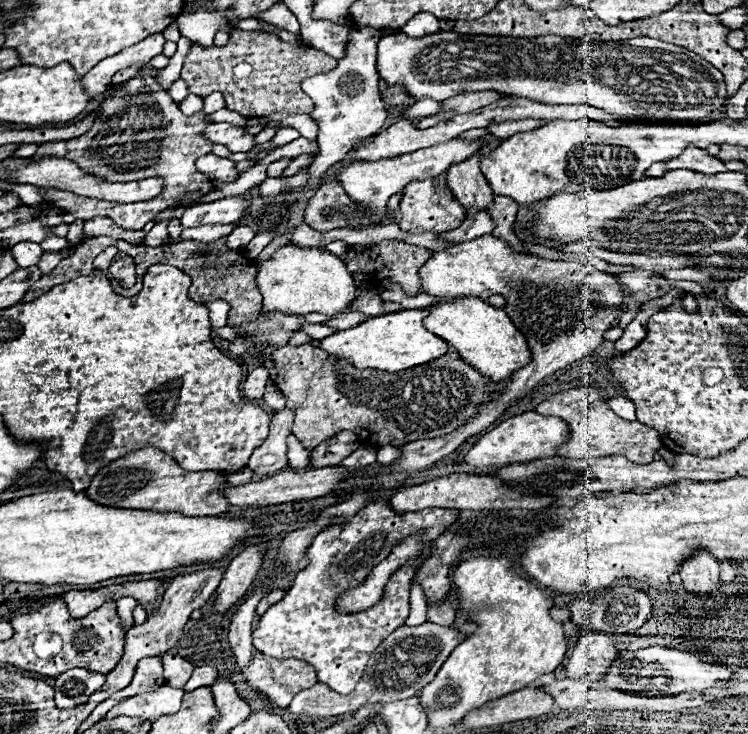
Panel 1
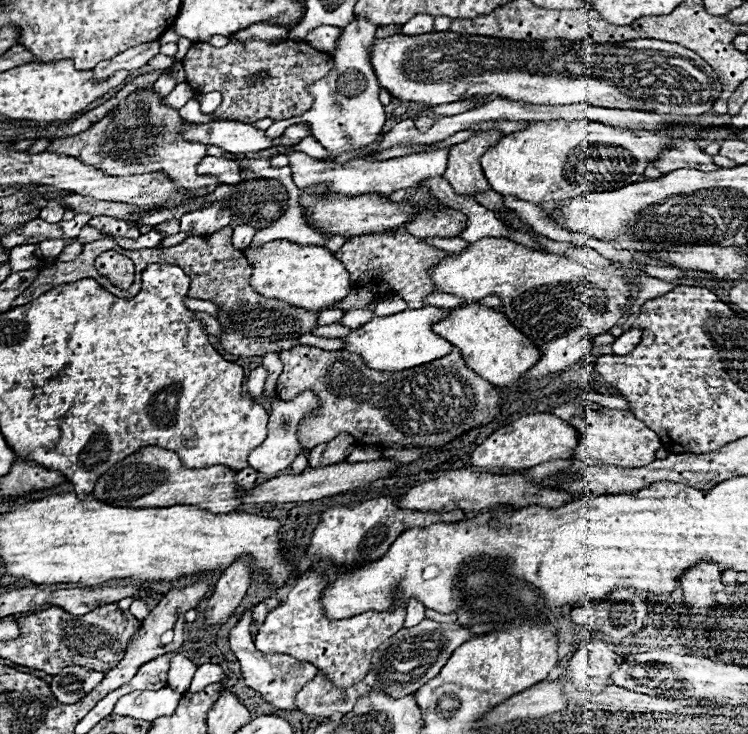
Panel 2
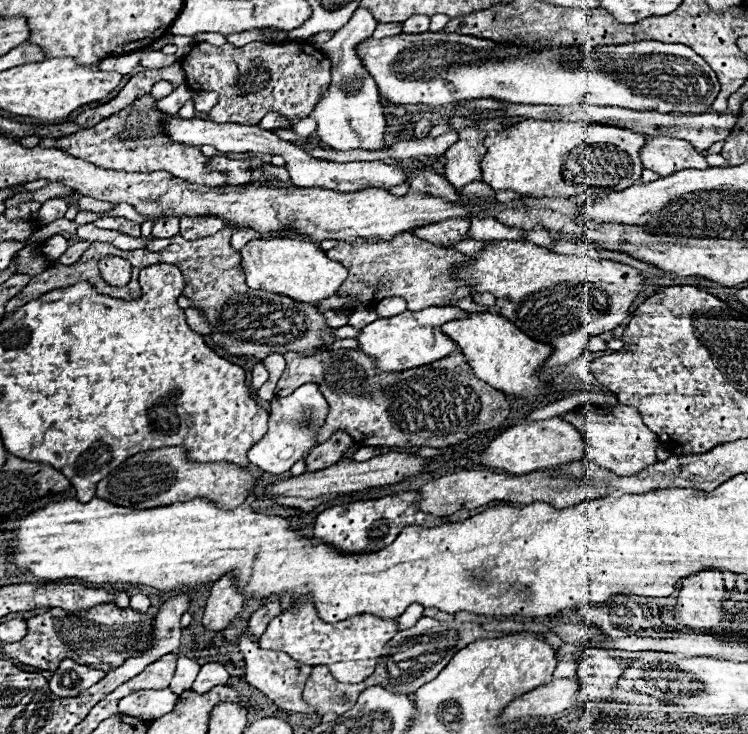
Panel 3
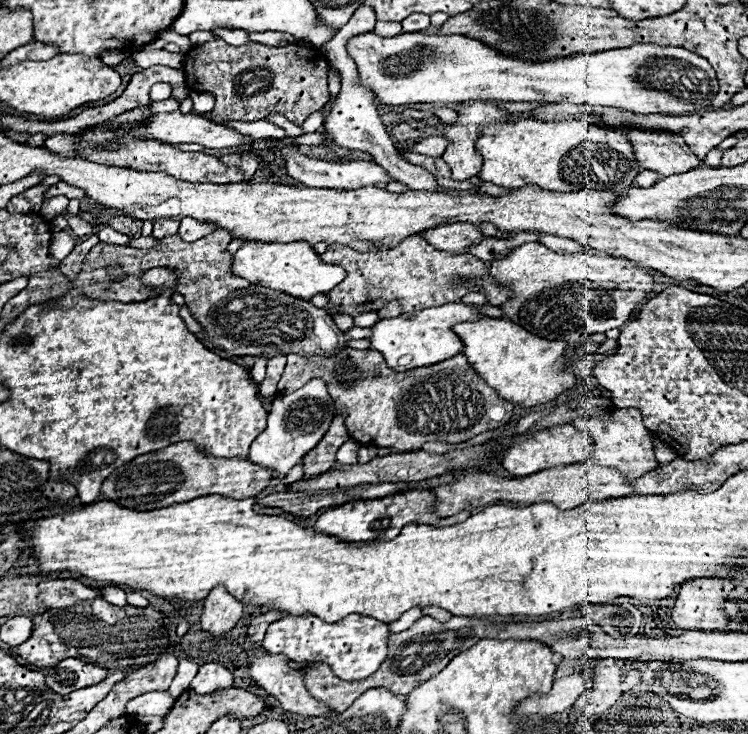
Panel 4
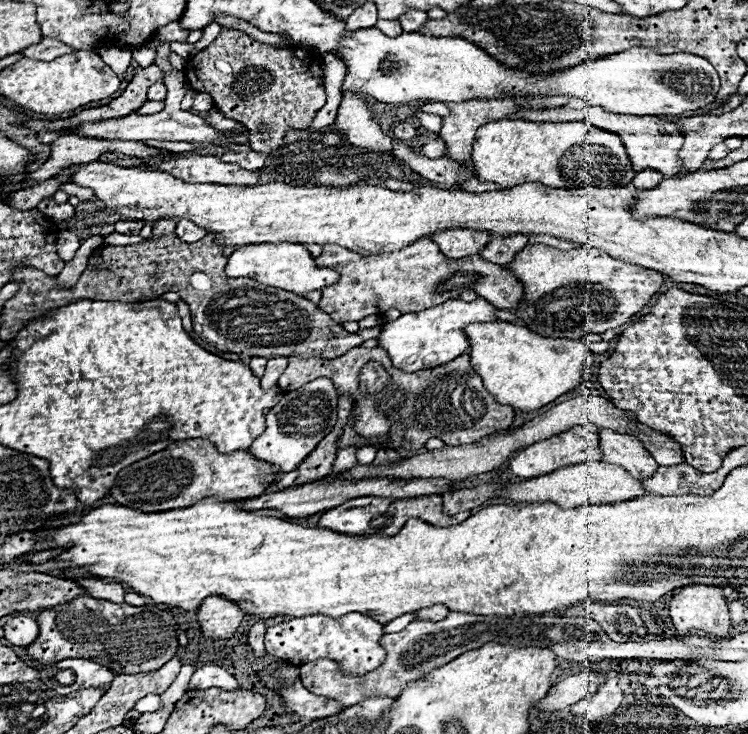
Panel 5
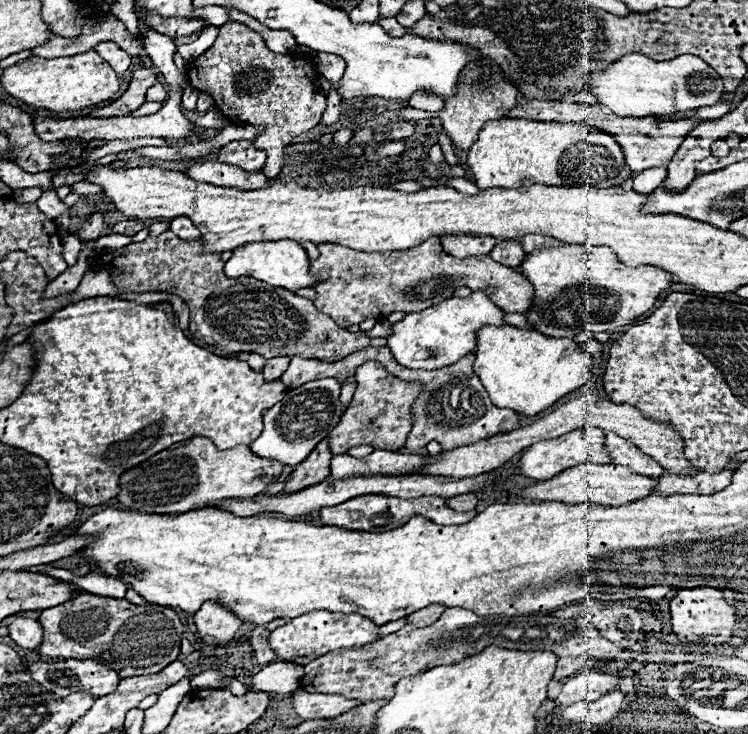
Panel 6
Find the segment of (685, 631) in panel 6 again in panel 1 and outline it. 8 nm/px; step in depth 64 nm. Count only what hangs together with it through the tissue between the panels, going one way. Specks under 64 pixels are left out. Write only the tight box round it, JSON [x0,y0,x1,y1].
[678,548,720,594]

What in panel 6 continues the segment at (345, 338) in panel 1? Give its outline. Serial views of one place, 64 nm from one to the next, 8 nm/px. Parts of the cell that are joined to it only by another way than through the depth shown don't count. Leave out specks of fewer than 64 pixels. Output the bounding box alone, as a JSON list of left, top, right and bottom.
[386,292,504,370]

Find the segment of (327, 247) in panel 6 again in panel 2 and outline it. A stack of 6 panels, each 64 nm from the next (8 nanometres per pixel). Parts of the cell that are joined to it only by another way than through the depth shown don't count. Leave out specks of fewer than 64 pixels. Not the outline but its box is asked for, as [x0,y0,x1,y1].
[334,228,446,308]

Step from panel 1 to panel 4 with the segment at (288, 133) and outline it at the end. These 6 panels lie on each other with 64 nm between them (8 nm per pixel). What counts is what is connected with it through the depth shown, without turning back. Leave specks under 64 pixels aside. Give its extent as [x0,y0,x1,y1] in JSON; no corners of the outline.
[302,112,324,132]

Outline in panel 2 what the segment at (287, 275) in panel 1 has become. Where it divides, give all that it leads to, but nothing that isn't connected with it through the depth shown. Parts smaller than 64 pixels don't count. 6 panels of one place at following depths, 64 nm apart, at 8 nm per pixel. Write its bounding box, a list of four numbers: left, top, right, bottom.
[244,240,352,312]

